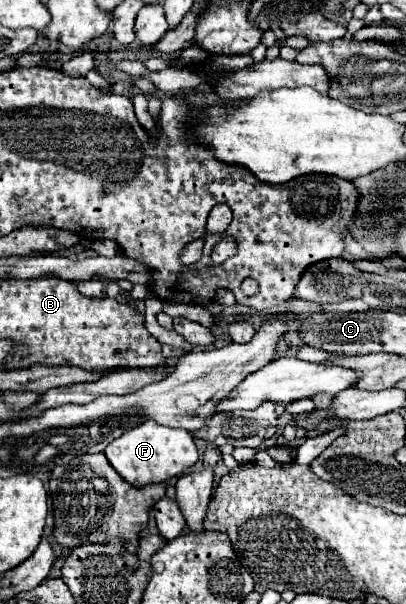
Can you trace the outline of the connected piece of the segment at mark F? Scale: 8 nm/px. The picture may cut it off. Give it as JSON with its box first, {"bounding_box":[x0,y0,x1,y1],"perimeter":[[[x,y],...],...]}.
{"bounding_box":[104,420,198,488],"perimeter":[[[146,420],[140,426],[126,430],[120,438],[112,440],[106,446],[104,454],[114,470],[136,488],[154,482],[168,482],[170,478],[184,474],[198,460],[198,450],[188,430],[168,428],[154,420]]]}

